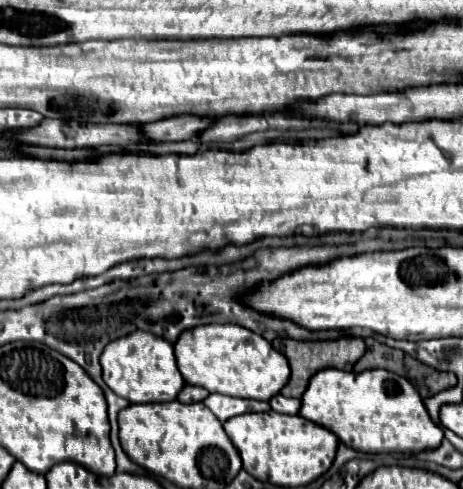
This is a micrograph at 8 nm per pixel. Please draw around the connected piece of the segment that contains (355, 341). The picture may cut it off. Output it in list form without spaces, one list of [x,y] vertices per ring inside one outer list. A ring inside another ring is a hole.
[[[286,338],[282,342],[282,352],[284,356],[288,358],[288,364],[290,364],[290,380],[288,384],[280,390],[280,394],[284,396],[292,396],[292,398],[302,398],[306,386],[308,386],[308,380],[314,372],[318,370],[324,370],[324,368],[344,368],[344,362],[346,362],[346,370],[352,370],[352,366],[356,364],[356,360],[364,354],[364,340],[362,338],[338,338],[338,340],[290,340]]]

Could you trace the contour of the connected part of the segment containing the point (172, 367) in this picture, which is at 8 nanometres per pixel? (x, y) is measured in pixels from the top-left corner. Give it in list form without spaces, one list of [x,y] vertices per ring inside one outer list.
[[[136,330],[134,334],[128,334],[124,338],[112,340],[102,356],[100,364],[104,370],[104,382],[122,398],[128,398],[130,402],[168,402],[176,400],[178,392],[184,386],[184,378],[178,372],[174,348],[168,340],[162,336]]]

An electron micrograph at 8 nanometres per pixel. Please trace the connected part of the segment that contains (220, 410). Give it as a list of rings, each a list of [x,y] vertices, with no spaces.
[[[210,394],[204,404],[216,414],[220,422],[226,422],[232,416],[246,414],[246,412],[268,412],[270,404],[268,402],[252,402],[252,400],[242,400],[242,398],[220,398],[220,394]]]

